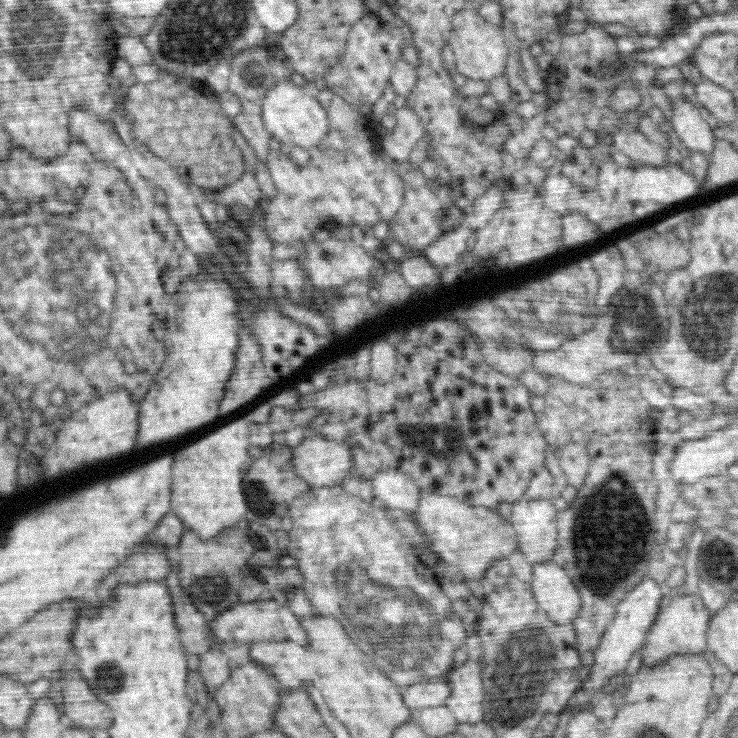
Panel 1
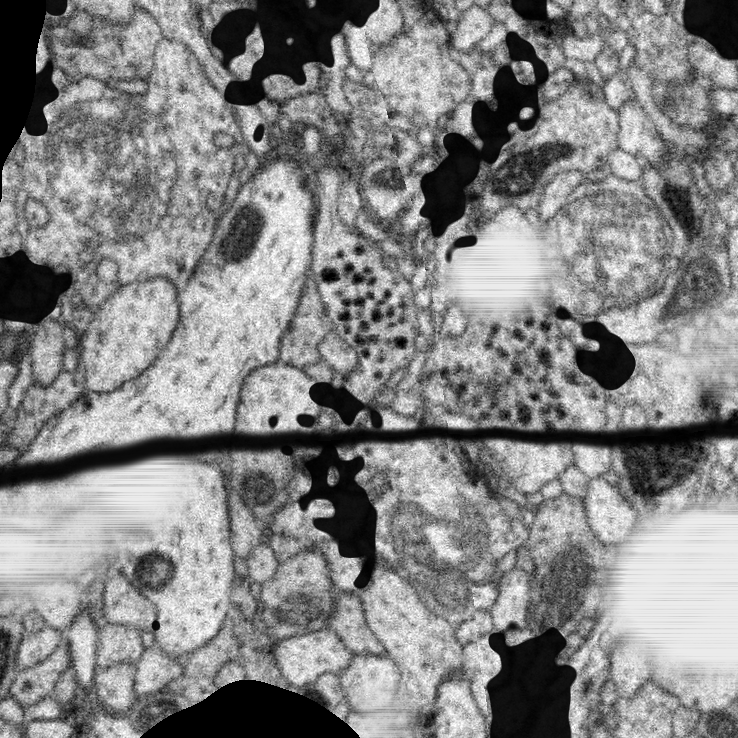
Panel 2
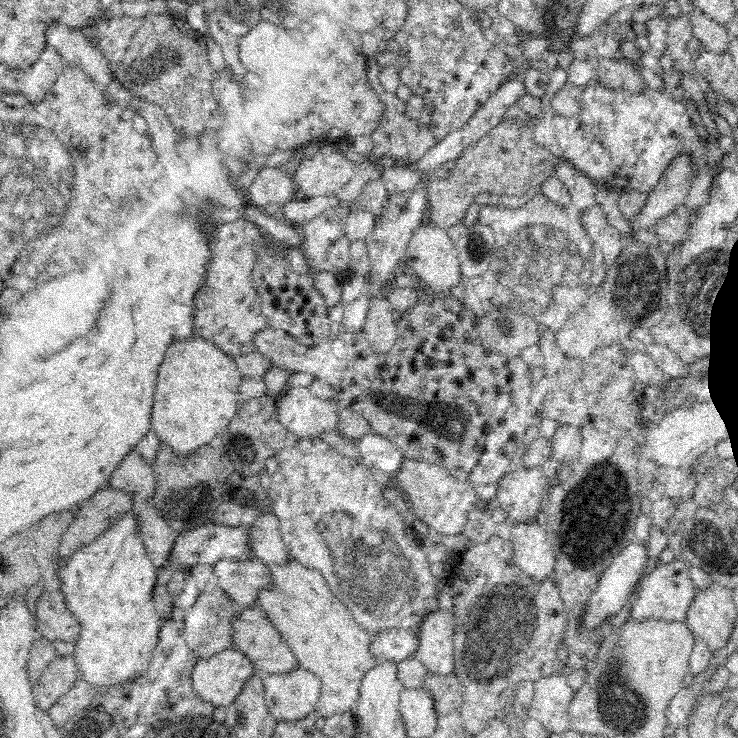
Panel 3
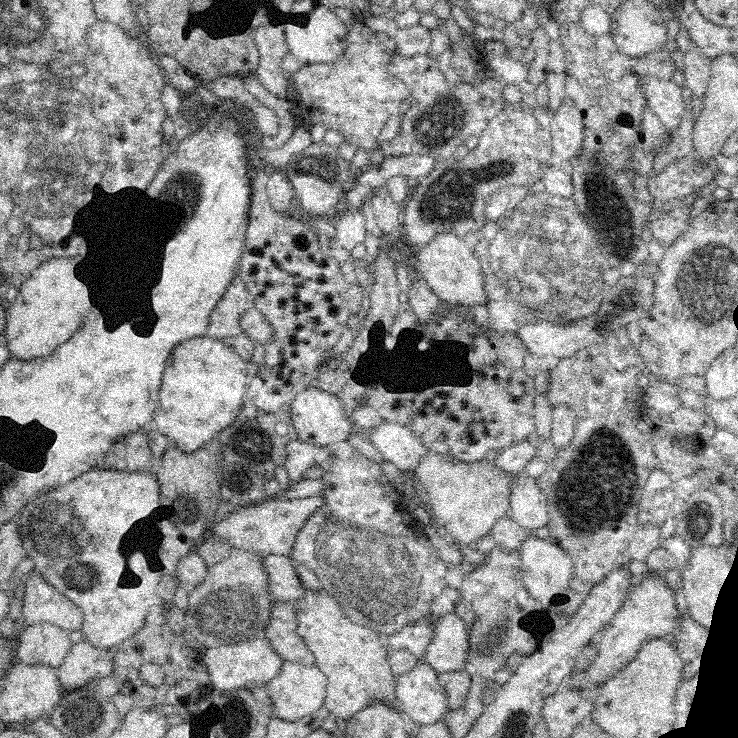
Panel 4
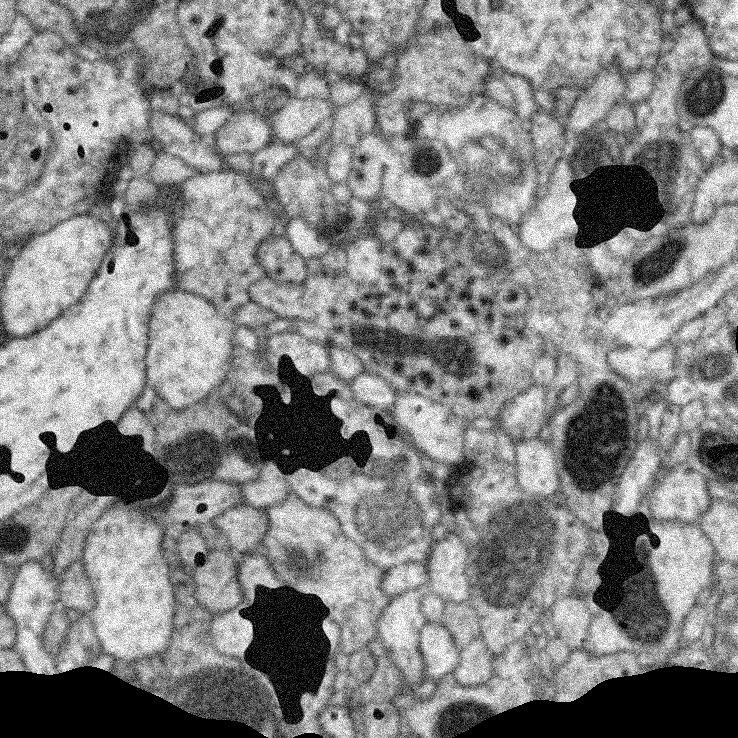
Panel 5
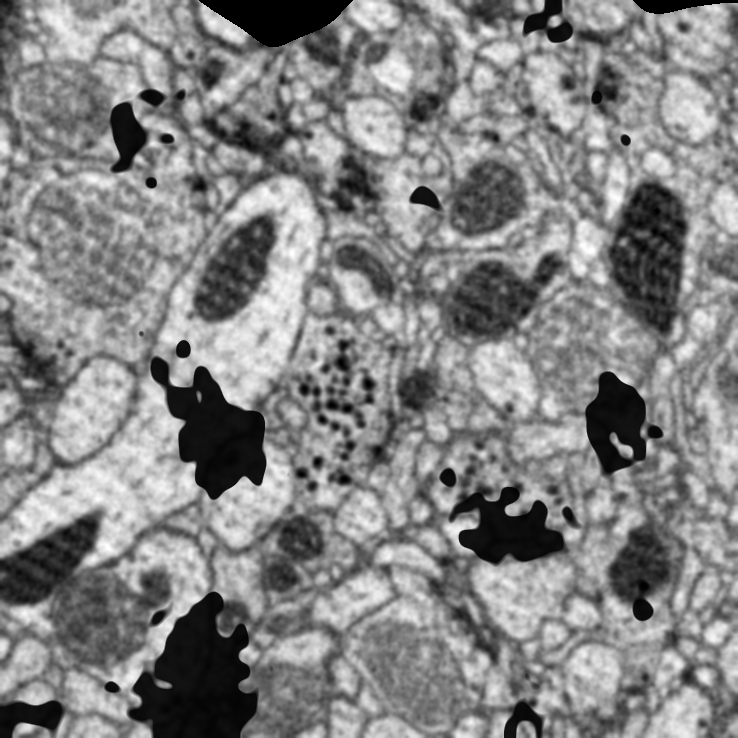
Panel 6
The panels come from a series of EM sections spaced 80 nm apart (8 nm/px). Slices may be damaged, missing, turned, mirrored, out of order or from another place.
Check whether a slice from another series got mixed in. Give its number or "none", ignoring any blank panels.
none

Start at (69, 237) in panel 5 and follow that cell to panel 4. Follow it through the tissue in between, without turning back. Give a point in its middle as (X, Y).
(49, 308)

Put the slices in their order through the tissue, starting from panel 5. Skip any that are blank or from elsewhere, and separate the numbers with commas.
5, 3, 1, 2, 4, 6

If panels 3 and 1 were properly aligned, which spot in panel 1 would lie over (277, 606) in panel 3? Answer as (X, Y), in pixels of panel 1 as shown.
(308, 684)

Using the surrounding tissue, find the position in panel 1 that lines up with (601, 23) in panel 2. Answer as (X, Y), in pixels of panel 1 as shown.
(533, 118)

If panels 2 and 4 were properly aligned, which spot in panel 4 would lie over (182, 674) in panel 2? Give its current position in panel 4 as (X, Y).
(105, 672)

